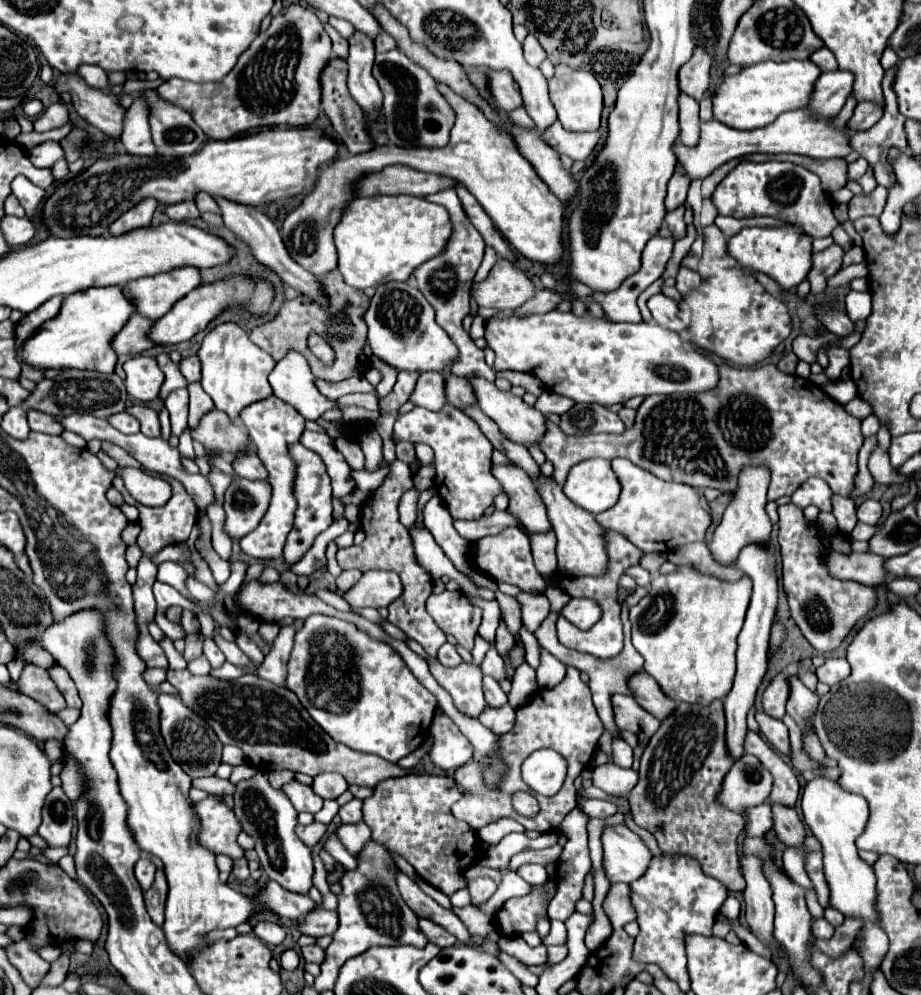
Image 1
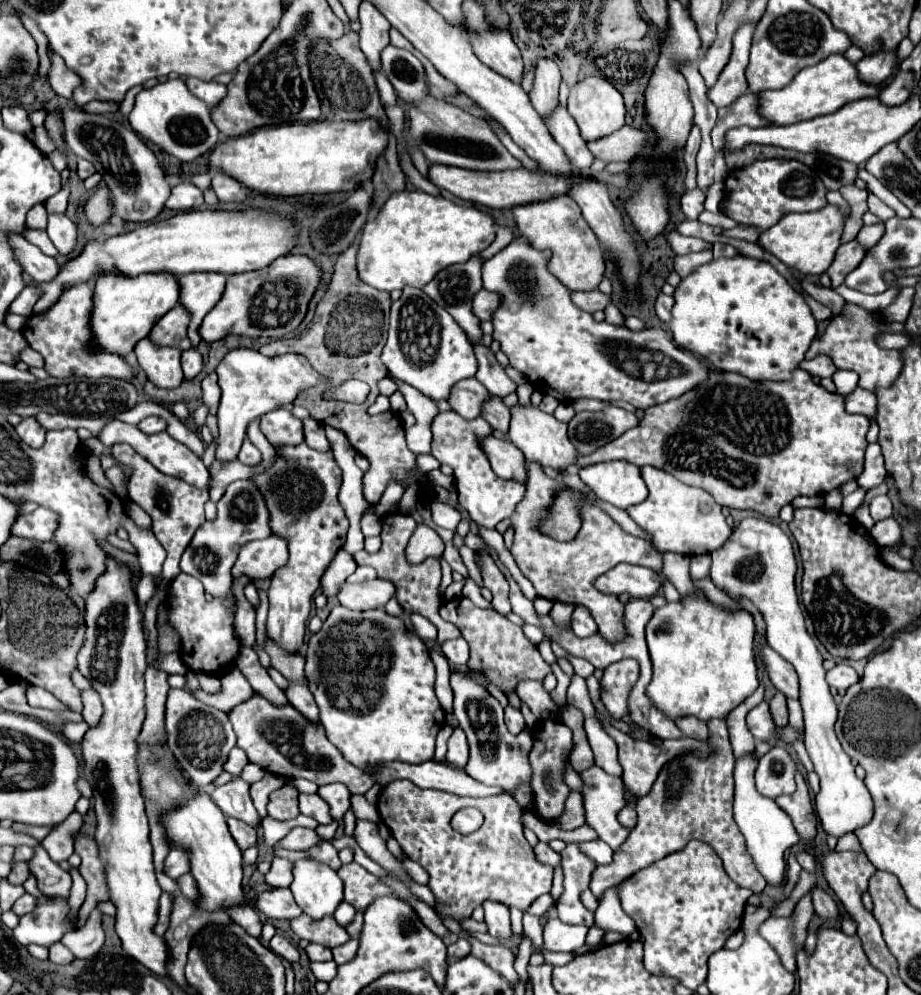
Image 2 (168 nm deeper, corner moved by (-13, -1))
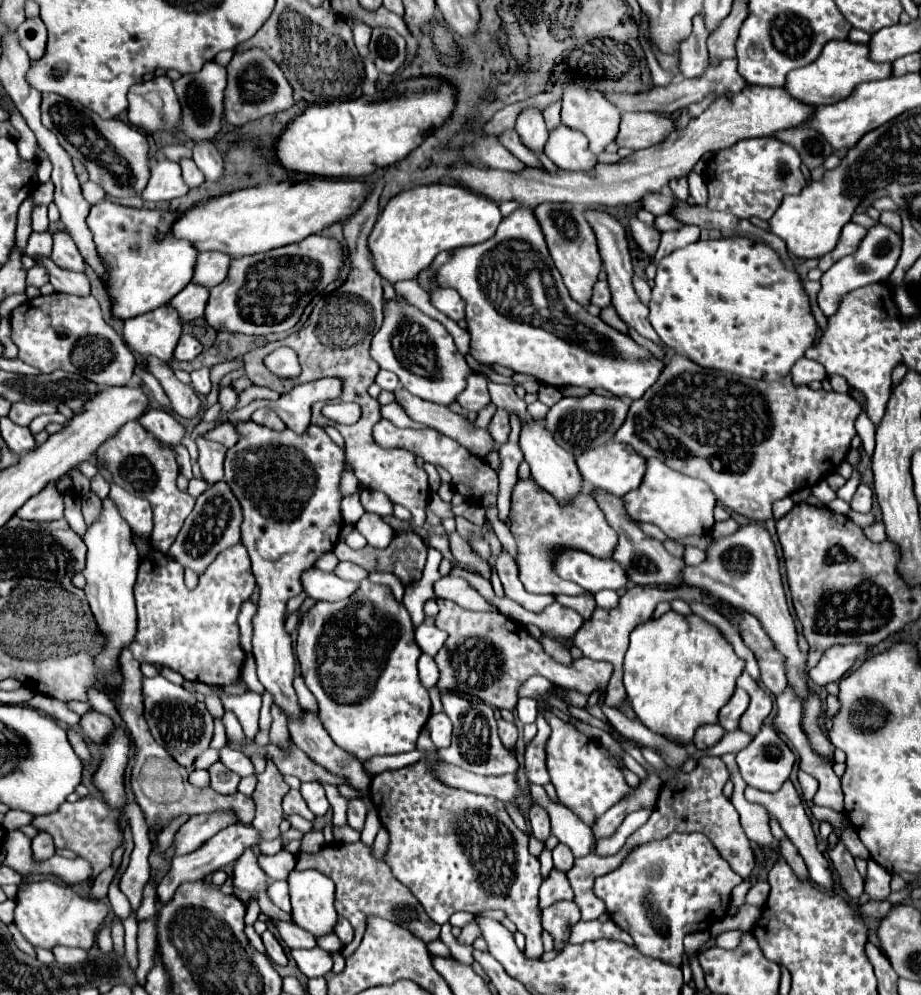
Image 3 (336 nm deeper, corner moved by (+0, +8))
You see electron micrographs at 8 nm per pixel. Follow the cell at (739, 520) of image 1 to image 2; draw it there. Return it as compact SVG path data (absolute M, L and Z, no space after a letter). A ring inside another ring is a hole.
M766 517L744 519L734 529L730 539L722 545L722 549L712 553L710 577L716 583L716 587L726 589L726 593L732 597L752 599L752 603L764 615L768 645L776 653L780 653L788 663L792 663L800 677L800 687L802 687L800 703L806 723L806 731L804 731L806 751L814 763L814 771L820 777L820 791L814 799L816 813L822 821L824 831L840 839L870 823L870 819L874 817L874 801L864 781L856 777L850 757L844 753L834 733L834 719L838 709L824 679L826 675L822 667L824 659L804 627L804 617L794 587L794 575L796 575L796 559L794 559L792 541L778 525L774 525Z

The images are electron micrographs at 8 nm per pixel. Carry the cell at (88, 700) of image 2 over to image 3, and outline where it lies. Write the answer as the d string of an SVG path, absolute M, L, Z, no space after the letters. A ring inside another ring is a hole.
M93 710L93 712L85 714L85 716L81 716L79 726L81 726L81 732L87 738L91 738L95 744L101 744L101 742L109 740L109 736L113 734L113 726L115 724L111 722L109 716L103 716L103 714Z

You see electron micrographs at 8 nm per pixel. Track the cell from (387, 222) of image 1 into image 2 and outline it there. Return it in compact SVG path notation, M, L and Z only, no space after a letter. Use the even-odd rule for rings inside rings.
M396 191L360 233L358 277L380 291L402 290L404 285L424 287L440 269L464 263L470 255L484 251L494 237L494 219L476 207L462 207L446 197L432 197L422 191Z

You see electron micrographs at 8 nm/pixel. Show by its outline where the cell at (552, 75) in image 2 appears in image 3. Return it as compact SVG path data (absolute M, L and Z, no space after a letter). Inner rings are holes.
M525 110L525 114L521 114L517 118L515 130L517 130L521 142L535 154L543 150L547 136L549 136L545 130L545 120L539 110Z

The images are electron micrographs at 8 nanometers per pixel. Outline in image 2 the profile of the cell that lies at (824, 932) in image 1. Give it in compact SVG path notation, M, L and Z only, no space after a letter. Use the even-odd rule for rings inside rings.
M812 887L812 901L814 901L814 911L816 911L818 917L822 917L824 921L830 921L830 923L838 921L838 917L840 917L838 905L826 891Z

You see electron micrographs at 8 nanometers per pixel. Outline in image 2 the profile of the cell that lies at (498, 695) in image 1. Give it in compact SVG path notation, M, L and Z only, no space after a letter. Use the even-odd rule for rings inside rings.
M506 705L504 713L506 713L506 725L508 725L508 731L510 731L512 735L518 735L518 733L526 727L520 709L516 709L516 707L512 707L512 705Z

